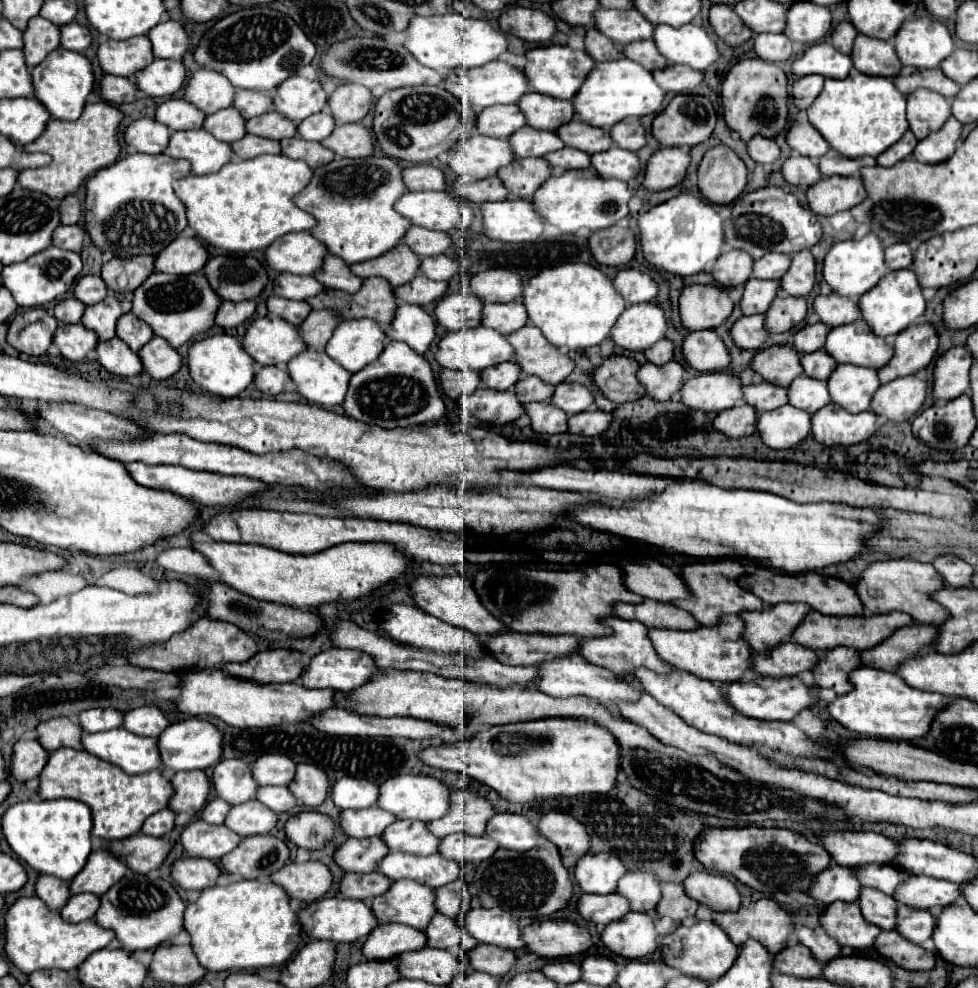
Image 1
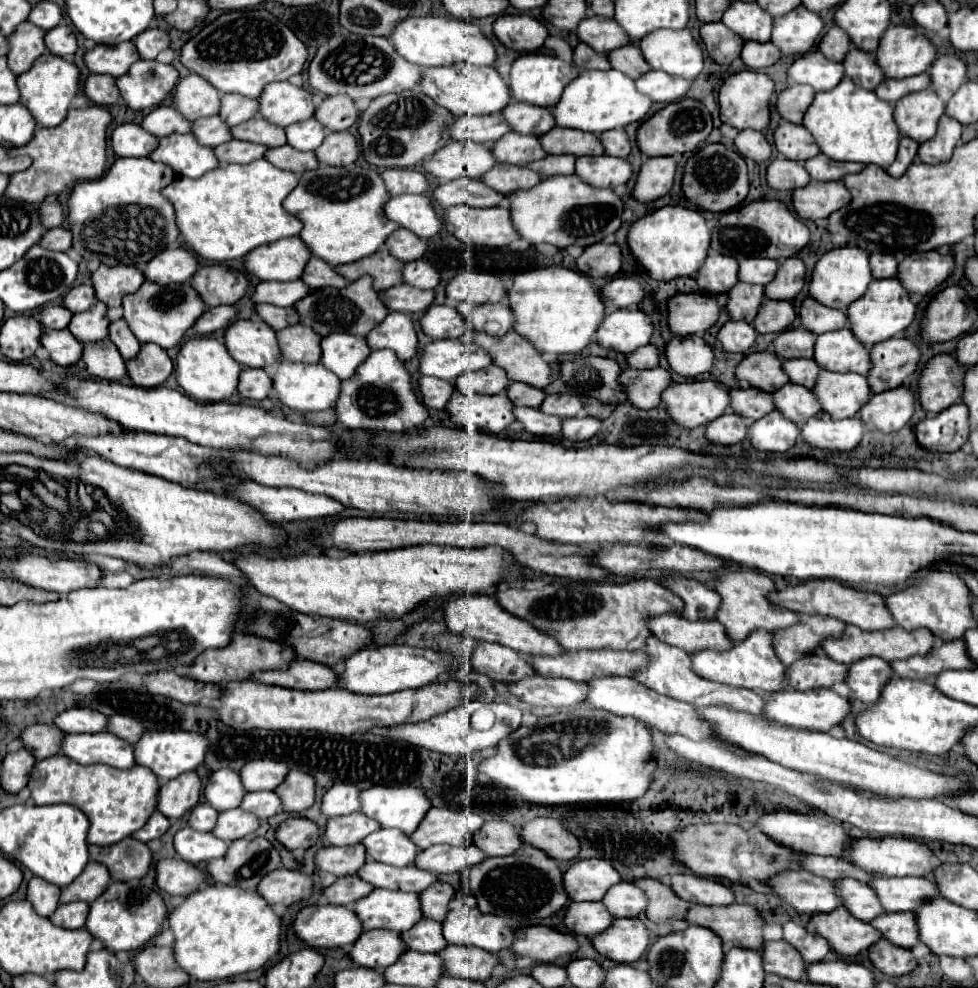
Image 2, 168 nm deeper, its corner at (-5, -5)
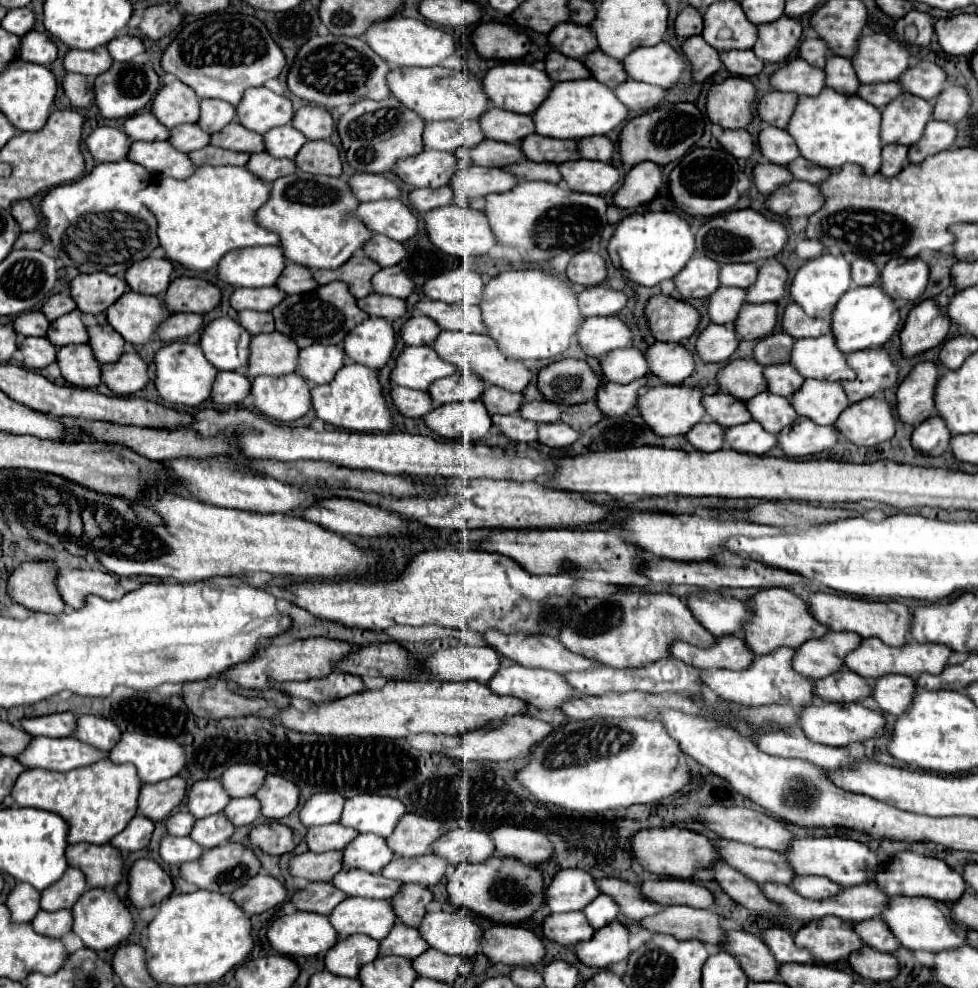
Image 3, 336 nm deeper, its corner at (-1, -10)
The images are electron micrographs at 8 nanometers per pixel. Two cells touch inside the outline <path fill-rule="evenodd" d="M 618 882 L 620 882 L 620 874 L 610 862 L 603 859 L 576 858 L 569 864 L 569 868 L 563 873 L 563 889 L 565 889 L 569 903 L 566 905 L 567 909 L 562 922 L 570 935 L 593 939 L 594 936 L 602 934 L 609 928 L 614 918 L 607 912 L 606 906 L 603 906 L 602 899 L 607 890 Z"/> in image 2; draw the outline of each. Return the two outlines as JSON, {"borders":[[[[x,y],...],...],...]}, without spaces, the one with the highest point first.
{"borders":[[[[599,858],[578,859],[563,873],[563,889],[569,902],[597,902],[611,886],[620,882],[620,874]]],[[[602,901],[597,902],[569,902],[566,905],[562,922],[570,935],[593,939],[609,928],[613,917],[607,912]]]]}

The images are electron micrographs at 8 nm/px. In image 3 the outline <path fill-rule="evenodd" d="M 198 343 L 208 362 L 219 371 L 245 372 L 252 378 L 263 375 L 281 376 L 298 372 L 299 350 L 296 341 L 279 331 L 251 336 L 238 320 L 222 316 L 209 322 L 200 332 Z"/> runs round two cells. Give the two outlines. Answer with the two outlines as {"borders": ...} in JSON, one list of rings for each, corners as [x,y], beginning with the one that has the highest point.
{"borders":[[[[222,316],[209,322],[200,332],[200,342],[198,343],[203,354],[207,357],[208,362],[219,371],[240,371],[245,372],[248,368],[248,363],[251,355],[251,332],[244,329],[238,320],[234,320],[228,316]]],[[[279,331],[252,336],[251,355],[246,373],[252,378],[281,376],[298,372],[299,350],[296,341]]]]}

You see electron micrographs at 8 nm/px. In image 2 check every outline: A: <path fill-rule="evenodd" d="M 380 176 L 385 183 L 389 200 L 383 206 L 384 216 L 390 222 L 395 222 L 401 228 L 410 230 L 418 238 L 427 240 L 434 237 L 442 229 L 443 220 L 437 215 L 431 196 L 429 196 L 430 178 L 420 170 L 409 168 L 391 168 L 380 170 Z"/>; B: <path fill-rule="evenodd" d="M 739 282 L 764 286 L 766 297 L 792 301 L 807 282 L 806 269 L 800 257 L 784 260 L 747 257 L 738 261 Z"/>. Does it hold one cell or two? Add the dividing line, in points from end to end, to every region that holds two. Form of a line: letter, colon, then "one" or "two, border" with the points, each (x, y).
A: two, border (428, 194), (405, 192), (390, 197)
B: two, border (779, 260), (772, 279), (764, 287)

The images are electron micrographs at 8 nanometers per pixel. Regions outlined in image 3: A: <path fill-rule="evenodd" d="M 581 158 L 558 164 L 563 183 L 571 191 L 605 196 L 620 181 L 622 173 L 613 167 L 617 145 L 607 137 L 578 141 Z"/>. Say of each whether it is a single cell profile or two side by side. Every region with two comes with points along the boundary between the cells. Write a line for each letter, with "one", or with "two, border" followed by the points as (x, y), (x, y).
A: two, border (581, 158), (597, 160), (612, 162)

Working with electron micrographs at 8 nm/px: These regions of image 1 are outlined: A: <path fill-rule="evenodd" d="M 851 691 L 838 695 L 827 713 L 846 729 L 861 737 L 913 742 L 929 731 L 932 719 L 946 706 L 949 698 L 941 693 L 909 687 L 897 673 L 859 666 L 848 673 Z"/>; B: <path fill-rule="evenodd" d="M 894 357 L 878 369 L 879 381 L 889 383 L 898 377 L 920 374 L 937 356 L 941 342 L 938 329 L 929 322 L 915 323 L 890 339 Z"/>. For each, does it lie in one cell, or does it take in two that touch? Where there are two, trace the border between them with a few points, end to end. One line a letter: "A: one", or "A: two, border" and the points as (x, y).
A: one
B: one

